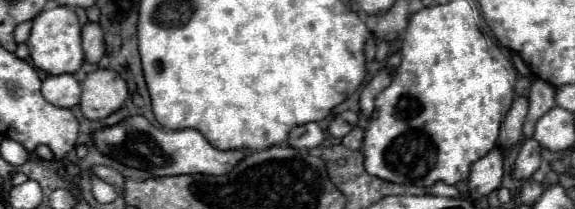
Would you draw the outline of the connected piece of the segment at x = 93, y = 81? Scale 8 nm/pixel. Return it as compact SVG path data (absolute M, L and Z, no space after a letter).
M97 69L83 81L81 111L87 119L101 121L119 111L129 95L125 79L113 69Z

